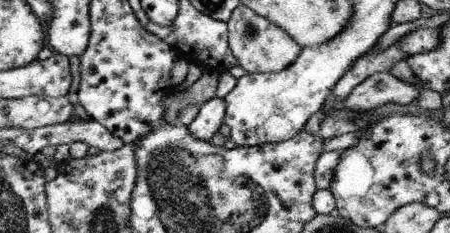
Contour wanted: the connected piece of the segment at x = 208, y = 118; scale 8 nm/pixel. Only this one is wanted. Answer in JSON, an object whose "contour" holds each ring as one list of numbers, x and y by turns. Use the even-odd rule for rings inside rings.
{"contour":[[212,97,201,104,195,118,187,125,188,132,196,140,209,141,218,133,225,113,224,98]]}

